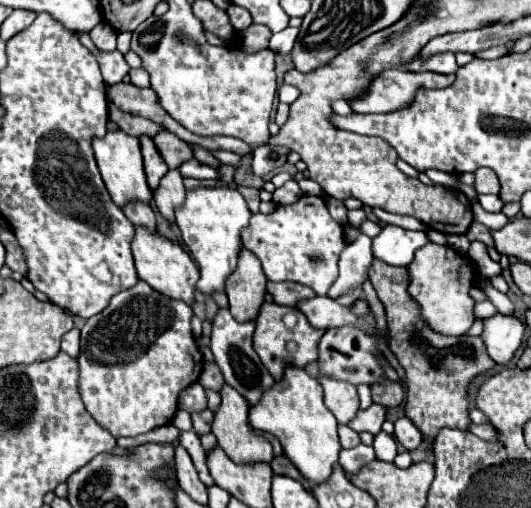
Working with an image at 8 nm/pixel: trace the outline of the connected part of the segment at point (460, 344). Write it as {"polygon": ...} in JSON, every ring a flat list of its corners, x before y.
{"polygon":[[372,261,368,277,386,309,388,317,388,347,396,355,400,367,404,369,402,383,382,377,372,389,372,401,386,408,396,407,405,397,406,417,414,421,414,425,424,433,424,437,436,437,436,433,444,427,468,431,468,383,492,369,496,363,486,355,486,347,480,337,460,335,460,337,444,337,434,333,420,317,418,305,408,295,406,283,410,281,408,267,390,267,384,261]]}

